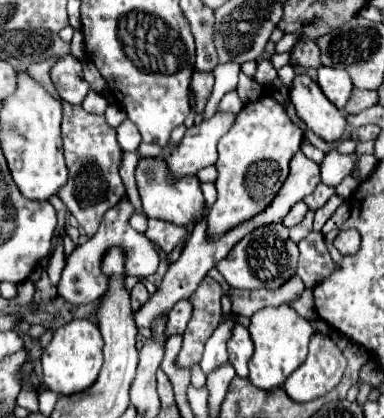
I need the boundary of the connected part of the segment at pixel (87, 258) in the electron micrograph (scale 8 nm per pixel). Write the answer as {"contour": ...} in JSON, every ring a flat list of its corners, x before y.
{"contour":[[120,202,120,206,114,206,112,210,108,210,98,232,90,240,86,240,84,244,76,246,72,250,72,254,66,258,66,266,64,266,60,282,56,286,58,296,62,296,64,300,68,300,76,306,102,298,108,290,108,284,110,284,110,278,102,272,102,260,104,260,104,254,108,254,108,250,112,250,112,248,124,250,124,256,126,256,124,274,126,276,134,276,134,278,142,280,142,278,148,278,150,274,154,274,158,270,158,262,160,262,158,248,144,234,130,228,128,218,132,214,134,214,132,202]]}

